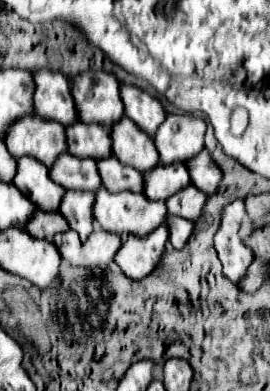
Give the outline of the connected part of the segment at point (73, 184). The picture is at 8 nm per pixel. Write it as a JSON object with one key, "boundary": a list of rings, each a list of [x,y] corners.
{"boundary":[[[62,153],[50,167],[50,179],[66,189],[96,191],[102,183],[98,179],[94,159],[74,159],[70,153]]]}

